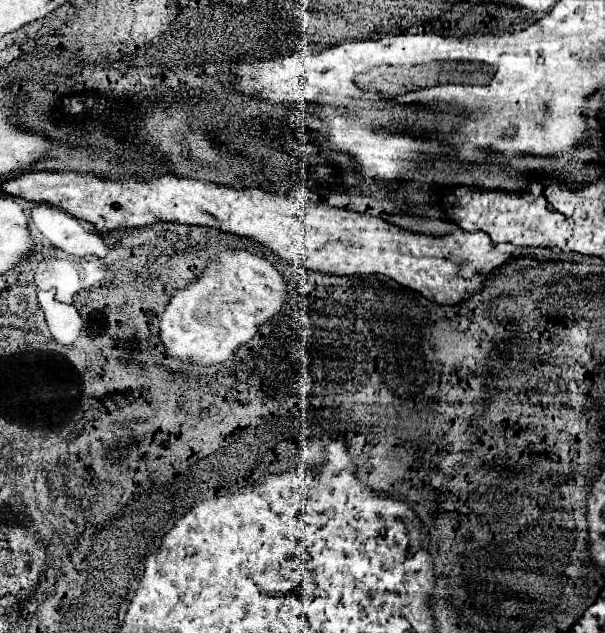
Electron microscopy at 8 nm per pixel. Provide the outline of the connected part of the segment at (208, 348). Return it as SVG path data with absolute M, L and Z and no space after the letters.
M225 251L215 257L215 261L209 265L209 269L203 273L203 277L189 287L175 293L171 303L167 305L163 317L161 317L161 341L171 357L179 357L183 361L199 363L199 365L217 365L221 361L227 361L235 349L243 343L247 343L261 323L265 323L269 317L281 311L285 299L285 281L275 271L275 267L247 251Z

